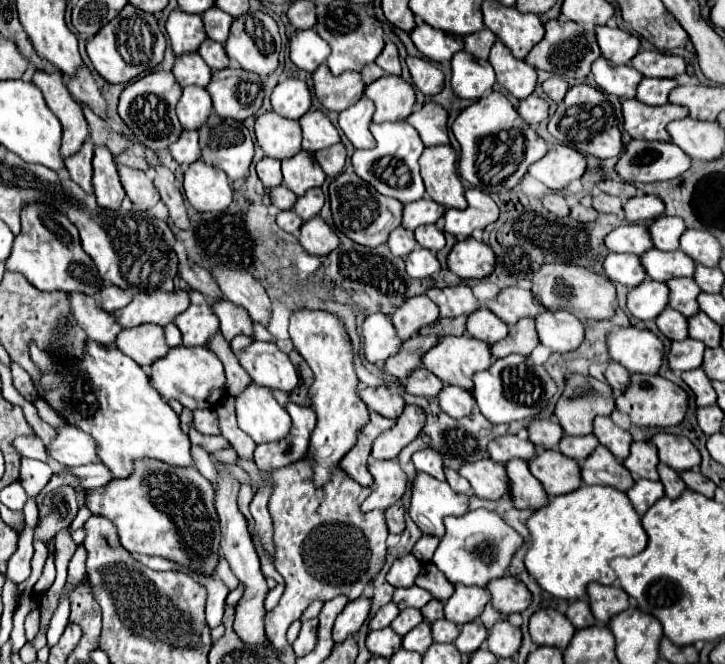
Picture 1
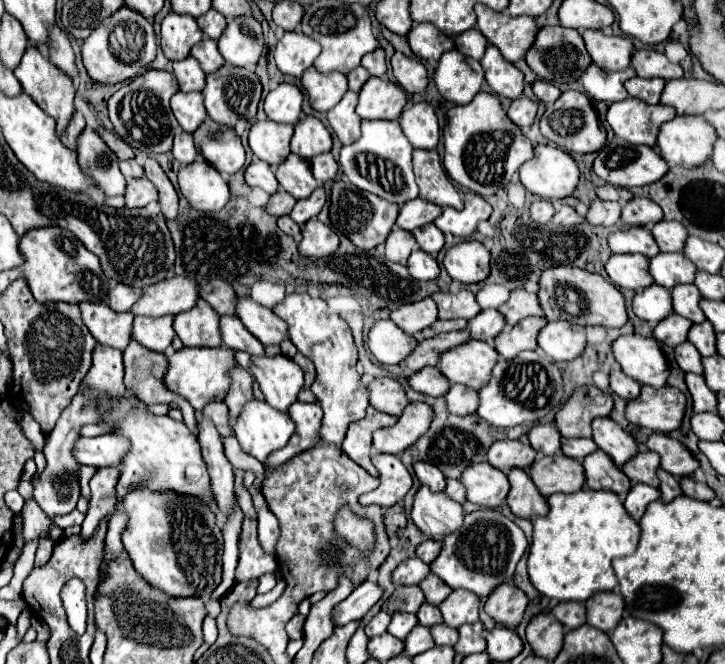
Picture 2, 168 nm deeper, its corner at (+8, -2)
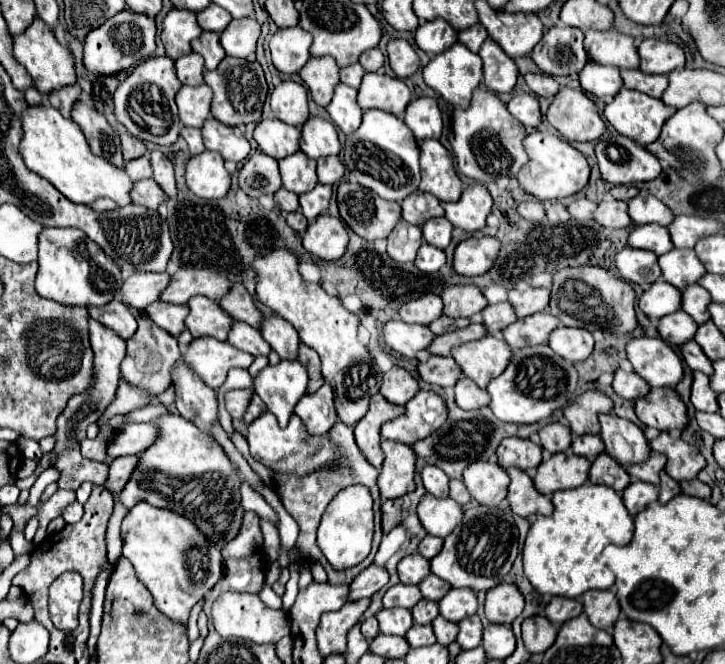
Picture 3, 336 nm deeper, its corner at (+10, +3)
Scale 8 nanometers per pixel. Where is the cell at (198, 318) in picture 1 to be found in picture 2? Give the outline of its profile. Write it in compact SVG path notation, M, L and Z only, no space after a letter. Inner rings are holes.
M198 300L188 312L174 316L174 332L184 346L220 346L218 314L206 300Z

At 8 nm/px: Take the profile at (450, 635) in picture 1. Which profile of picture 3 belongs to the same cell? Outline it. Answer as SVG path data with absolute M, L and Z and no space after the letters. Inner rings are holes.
M436 617L432 621L432 627L434 627L434 633L436 633L436 639L440 645L450 645L452 641L456 641L456 635L458 635L458 625L452 623L452 621L446 621L444 617Z

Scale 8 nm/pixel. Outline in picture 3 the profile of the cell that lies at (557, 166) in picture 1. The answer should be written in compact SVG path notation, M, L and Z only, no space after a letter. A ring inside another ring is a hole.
M532 131L526 135L524 147L528 151L528 161L522 165L522 169L516 175L524 193L528 193L540 201L546 201L546 199L570 197L586 187L586 183L590 179L590 165L588 165L586 157L578 149L574 149L568 141L564 141L556 135L550 135L550 133Z

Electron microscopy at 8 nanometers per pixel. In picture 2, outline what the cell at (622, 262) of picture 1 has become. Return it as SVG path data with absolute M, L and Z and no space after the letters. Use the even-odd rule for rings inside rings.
M612 254L606 262L606 272L614 286L642 290L654 282L648 272L648 258L638 254Z

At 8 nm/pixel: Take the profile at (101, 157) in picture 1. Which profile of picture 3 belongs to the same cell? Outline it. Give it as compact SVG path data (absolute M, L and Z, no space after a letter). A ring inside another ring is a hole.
M78 99L72 109L72 119L82 127L94 155L108 157L110 163L116 163L118 167L122 167L120 137L108 125L106 117L100 111L96 111L94 107L90 107L88 103Z

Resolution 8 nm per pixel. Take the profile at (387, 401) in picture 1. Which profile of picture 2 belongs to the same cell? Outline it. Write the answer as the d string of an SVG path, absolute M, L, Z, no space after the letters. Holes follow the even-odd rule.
M394 378L372 380L366 388L370 394L370 406L376 408L378 412L400 416L404 406L408 404L408 398L406 398L400 382Z

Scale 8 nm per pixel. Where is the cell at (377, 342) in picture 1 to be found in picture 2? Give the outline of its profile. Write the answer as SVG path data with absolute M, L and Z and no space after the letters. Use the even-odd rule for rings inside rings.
M378 320L368 332L368 348L380 364L398 364L414 348L418 340L406 336L392 320Z

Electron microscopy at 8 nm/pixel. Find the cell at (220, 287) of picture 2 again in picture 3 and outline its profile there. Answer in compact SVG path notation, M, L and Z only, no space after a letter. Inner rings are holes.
M234 283L230 293L220 301L220 307L228 311L236 321L244 321L256 329L262 325L262 313L256 309L252 295L246 291L242 283Z

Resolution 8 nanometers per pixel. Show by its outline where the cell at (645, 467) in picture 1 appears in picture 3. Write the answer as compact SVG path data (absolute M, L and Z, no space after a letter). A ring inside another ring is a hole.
M652 453L648 461L638 463L638 465L630 465L626 471L630 477L636 477L640 481L646 481L646 483L652 483L654 487L658 487L660 485L658 473L664 469L664 465L666 465L666 455Z

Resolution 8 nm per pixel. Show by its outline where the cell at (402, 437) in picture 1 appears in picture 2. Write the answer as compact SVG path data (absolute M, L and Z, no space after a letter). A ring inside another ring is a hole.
M410 402L394 426L374 432L372 446L382 454L400 454L426 432L432 418L432 410L424 402Z

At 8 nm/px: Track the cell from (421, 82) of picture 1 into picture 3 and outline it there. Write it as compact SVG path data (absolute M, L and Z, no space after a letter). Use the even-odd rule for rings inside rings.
M392 39L388 43L388 61L400 79L410 77L420 67L420 59L406 39Z

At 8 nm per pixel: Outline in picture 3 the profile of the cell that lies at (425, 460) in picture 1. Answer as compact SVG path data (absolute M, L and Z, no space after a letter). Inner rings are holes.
M426 465L422 469L422 481L424 481L424 487L430 495L434 497L448 497L448 477L444 475L442 469L434 467L434 465Z

